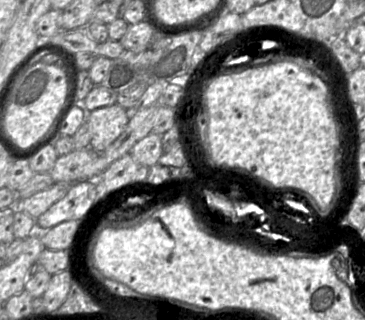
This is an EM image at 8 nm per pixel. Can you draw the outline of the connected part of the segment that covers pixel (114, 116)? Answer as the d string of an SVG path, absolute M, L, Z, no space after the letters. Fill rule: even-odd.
M117 103L88 112L90 148L96 152L105 151L123 133L129 119L130 112Z

